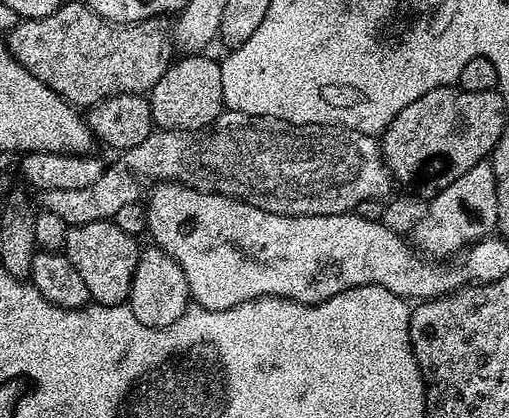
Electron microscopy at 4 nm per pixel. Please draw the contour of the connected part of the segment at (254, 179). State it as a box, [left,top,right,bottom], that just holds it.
[64,111,392,226]

